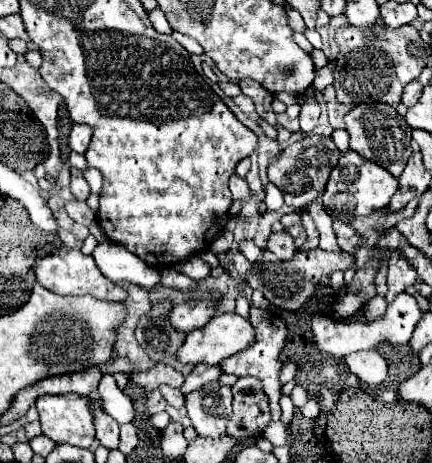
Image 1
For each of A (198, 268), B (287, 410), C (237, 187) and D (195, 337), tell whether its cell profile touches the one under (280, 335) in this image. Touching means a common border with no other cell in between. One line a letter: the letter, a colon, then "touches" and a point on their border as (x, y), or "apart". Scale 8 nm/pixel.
A: apart
B: touches (280, 407)
C: apart
D: touches (247, 346)

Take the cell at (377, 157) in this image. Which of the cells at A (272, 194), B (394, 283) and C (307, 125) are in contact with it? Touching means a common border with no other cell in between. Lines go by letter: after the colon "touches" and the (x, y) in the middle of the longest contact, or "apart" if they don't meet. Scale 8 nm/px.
A: apart
B: apart
C: apart

